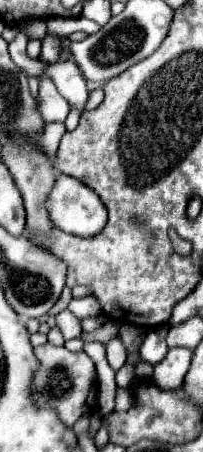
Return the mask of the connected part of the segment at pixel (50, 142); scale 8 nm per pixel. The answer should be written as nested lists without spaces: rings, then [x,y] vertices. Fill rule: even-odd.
[[[48,123],[46,129],[44,129],[44,137],[40,141],[40,147],[48,153],[48,155],[54,155],[58,151],[58,145],[60,145],[60,137],[62,133],[66,131],[64,123]]]

